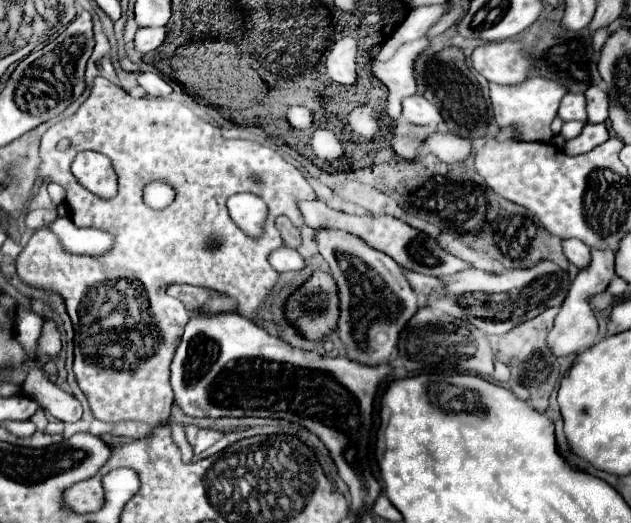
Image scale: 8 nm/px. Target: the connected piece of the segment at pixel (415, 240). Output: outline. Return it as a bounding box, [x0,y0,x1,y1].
[298,199,472,277]

